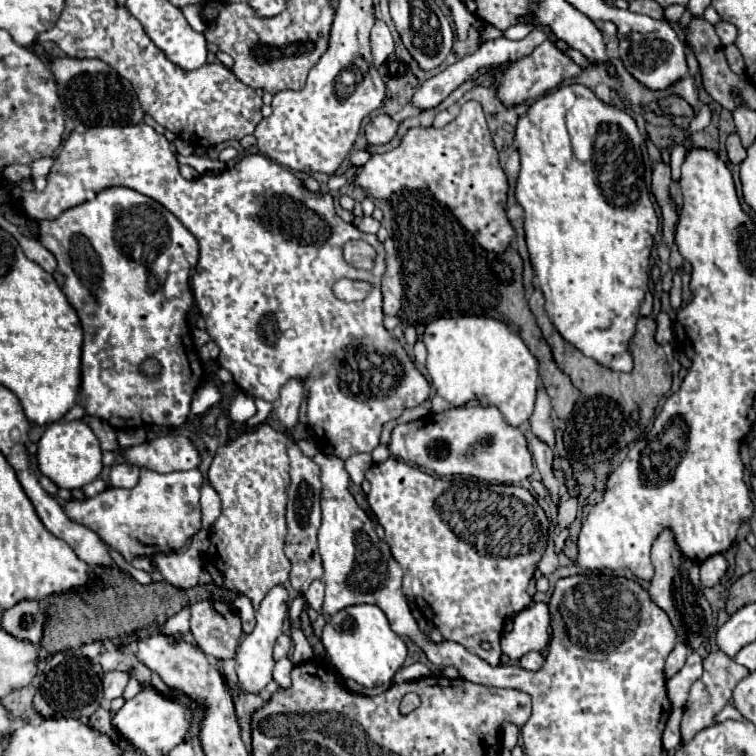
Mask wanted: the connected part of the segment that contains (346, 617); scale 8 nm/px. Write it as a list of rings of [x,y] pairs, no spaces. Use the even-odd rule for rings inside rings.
[[[354,604],[336,612],[322,630],[322,644],[340,678],[356,680],[366,688],[390,682],[406,660],[404,640],[392,632],[386,614],[374,604]]]

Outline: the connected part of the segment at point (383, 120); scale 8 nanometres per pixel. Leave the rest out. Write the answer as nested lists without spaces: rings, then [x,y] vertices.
[[[388,114],[372,116],[370,124],[366,126],[366,140],[368,144],[388,144],[396,136],[398,124]]]

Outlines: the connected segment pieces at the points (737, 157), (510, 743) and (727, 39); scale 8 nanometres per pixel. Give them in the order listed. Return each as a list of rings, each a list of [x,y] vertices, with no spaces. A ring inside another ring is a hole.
[[[732,132],[732,134],[728,136],[726,148],[728,148],[728,156],[730,156],[732,162],[738,162],[738,164],[740,164],[740,162],[746,158],[746,150],[744,150],[744,146],[742,146],[742,142],[740,142],[740,136],[738,136],[736,132]]]
[[[506,726],[504,734],[502,734],[502,746],[512,750],[516,746],[516,742],[518,742],[518,732],[520,732],[518,726]]]
[[[720,22],[720,24],[716,24],[714,28],[716,28],[716,34],[720,36],[720,40],[722,40],[724,46],[734,44],[734,40],[736,40],[736,36],[738,36],[738,30],[736,30],[734,24],[730,24],[730,22]]]

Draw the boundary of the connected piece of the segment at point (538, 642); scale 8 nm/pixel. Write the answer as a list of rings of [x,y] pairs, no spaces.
[[[530,604],[522,612],[518,612],[512,630],[502,636],[502,652],[512,660],[522,658],[530,650],[542,652],[550,640],[548,626],[550,626],[548,606]]]

